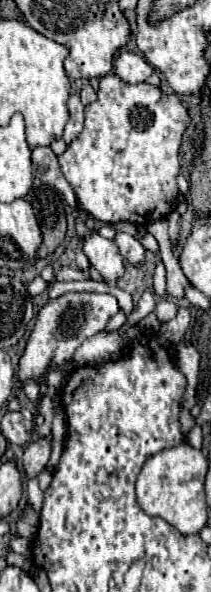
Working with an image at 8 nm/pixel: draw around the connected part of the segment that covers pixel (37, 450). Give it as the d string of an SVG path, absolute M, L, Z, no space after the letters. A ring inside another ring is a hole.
M39 438L31 444L27 444L23 458L21 458L21 466L25 470L25 476L35 478L37 468L33 464L33 460L39 460L39 472L41 472L45 468L45 464L49 462L49 454L51 454L51 440L47 440L47 438Z

